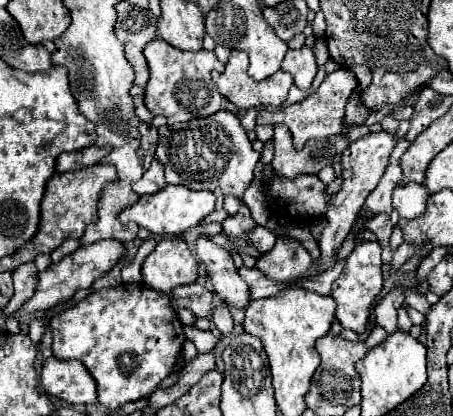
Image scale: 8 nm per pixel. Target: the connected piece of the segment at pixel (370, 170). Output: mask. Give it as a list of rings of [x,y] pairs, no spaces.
[[[377,132],[377,134],[367,134],[365,138],[357,140],[357,142],[351,142],[345,150],[343,150],[343,156],[341,156],[341,164],[343,164],[343,188],[331,198],[329,202],[329,208],[327,208],[327,228],[323,230],[321,234],[321,242],[319,242],[319,248],[321,248],[321,264],[323,266],[331,266],[331,256],[333,252],[341,246],[341,242],[347,238],[353,222],[357,220],[359,216],[359,210],[365,202],[365,198],[369,196],[371,190],[375,190],[375,186],[379,184],[385,168],[387,168],[387,162],[389,162],[389,156],[393,152],[393,148],[397,146],[399,138],[391,132]]]

